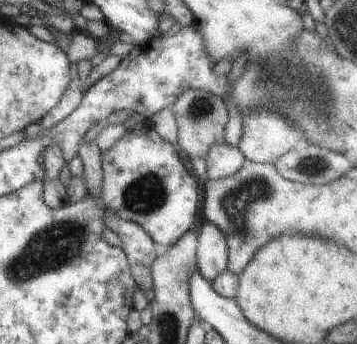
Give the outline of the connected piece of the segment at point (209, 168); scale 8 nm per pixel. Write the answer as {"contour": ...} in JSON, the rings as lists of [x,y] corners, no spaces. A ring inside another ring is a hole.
{"contour":[[[226,144],[211,145],[203,157],[205,161],[205,177],[215,180],[234,173],[245,160],[236,146]]]}

